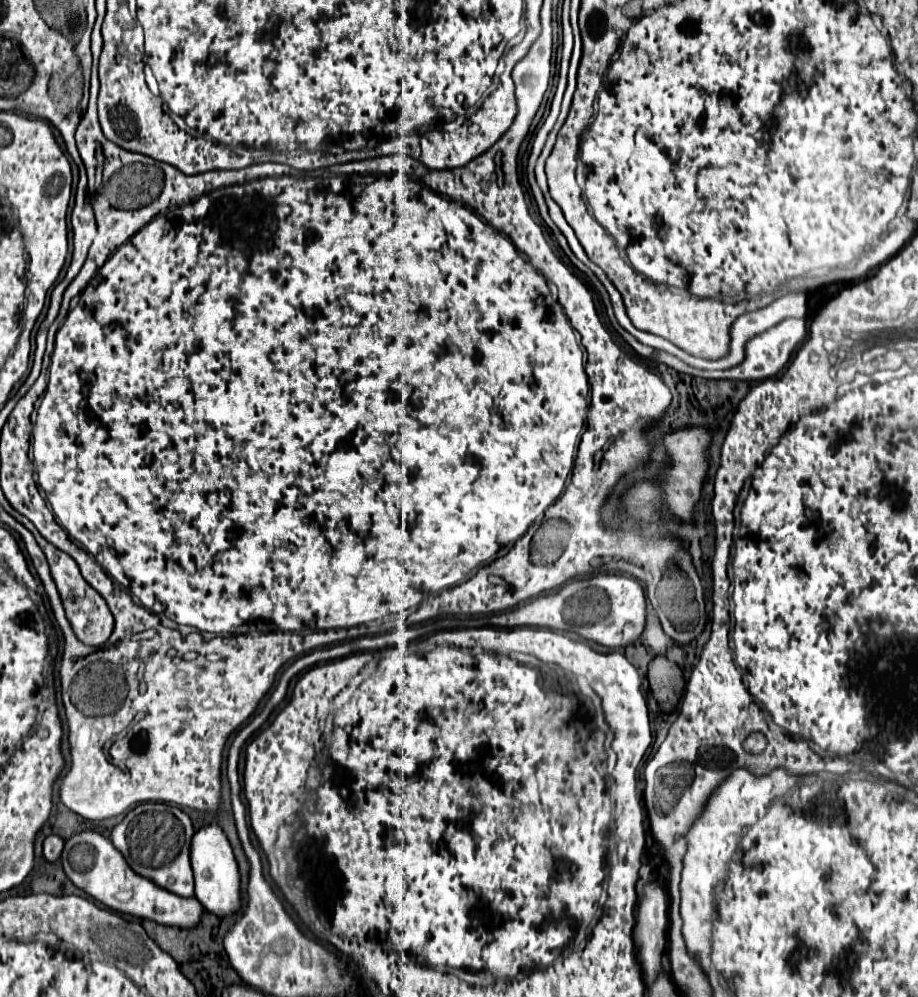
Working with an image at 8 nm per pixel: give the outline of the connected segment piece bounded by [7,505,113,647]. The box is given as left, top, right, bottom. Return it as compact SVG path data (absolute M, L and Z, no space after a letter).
M9 505L9 509L7 509L7 513L13 515L19 523L23 523L23 525L35 535L39 547L43 549L43 553L45 553L45 557L47 557L47 561L49 561L49 567L51 567L51 575L53 575L53 579L55 579L55 583L57 583L57 589L59 589L59 593L61 593L63 607L65 607L65 611L67 611L67 619L71 621L71 627L73 627L73 631L75 631L75 635L77 635L85 645L101 647L101 645L109 639L109 635L113 633L113 615L111 615L111 611L109 611L105 599L99 597L99 593L97 593L93 587L89 587L89 583L85 583L85 579L83 579L81 573L79 573L77 563L75 563L67 553L63 553L63 551L59 551L57 547L49 545L27 517L23 517L21 513L17 513L11 505Z

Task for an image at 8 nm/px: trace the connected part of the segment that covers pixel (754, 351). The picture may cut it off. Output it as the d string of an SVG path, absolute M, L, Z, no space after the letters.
M785 319L785 321L781 321L779 325L775 325L773 329L769 329L769 331L765 331L765 333L753 337L753 339L747 343L747 349L745 349L745 351L747 351L745 361L743 361L741 365L729 369L729 371L701 371L701 369L693 369L693 367L689 367L687 363L683 363L681 359L677 359L677 357L673 357L673 355L669 355L669 353L661 353L661 351L655 353L653 359L659 361L659 363L665 363L665 365L669 365L669 367L673 367L673 369L679 371L679 373L687 373L687 375L703 377L703 379L765 381L765 379L769 379L769 377L775 377L775 375L787 365L787 361L791 359L791 355L793 355L793 351L797 349L797 345L801 345L801 341L805 339L805 333L807 333L807 329L805 329L805 321L803 321L803 319Z

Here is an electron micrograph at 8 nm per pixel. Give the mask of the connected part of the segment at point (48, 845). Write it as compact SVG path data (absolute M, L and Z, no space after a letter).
M49 835L49 837L45 839L45 843L43 843L43 855L45 855L45 859L51 861L51 863L57 861L57 859L61 857L63 845L65 845L65 841L63 841L61 837L57 837L57 835Z

